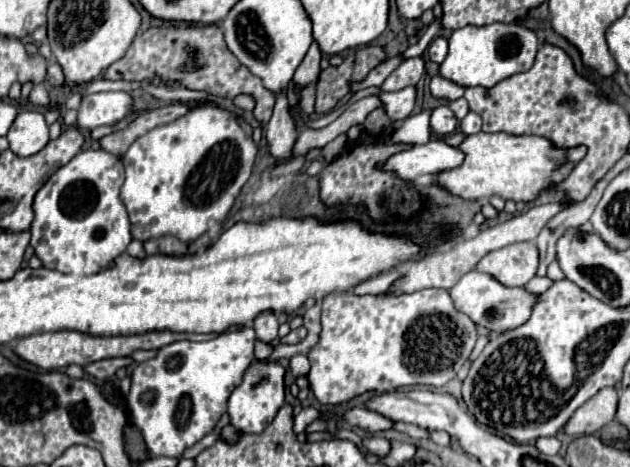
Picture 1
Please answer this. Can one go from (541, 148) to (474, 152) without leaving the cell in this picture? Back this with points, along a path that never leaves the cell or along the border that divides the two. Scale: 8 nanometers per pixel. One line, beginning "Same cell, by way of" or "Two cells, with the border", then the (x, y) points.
Same cell, by way of (475, 154)

